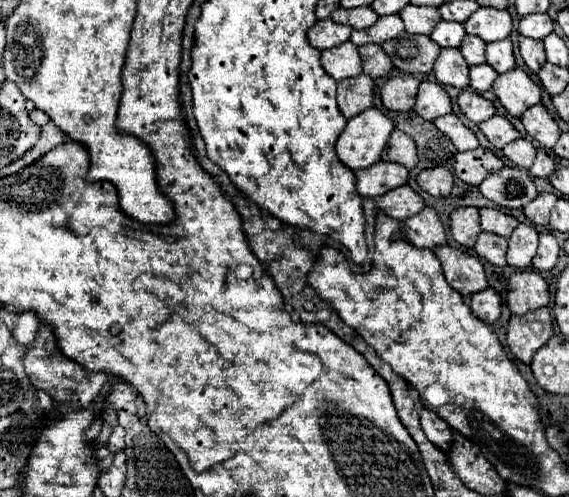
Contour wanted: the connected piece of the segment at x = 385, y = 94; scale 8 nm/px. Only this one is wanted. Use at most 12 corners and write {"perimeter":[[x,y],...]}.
{"perimeter":[[409,74],[385,80],[383,106],[411,110],[419,80]]}

